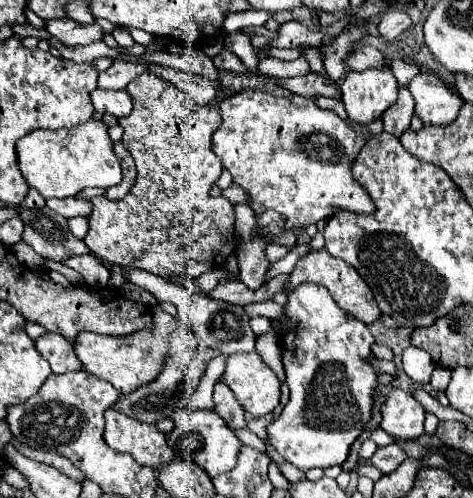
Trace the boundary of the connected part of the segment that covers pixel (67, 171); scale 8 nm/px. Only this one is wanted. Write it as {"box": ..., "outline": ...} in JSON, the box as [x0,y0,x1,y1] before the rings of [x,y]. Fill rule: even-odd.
{"box":[17,120,121,200],"outline":[[[101,120],[85,122],[83,126],[77,126],[75,130],[35,130],[17,142],[17,162],[27,186],[35,188],[45,200],[75,196],[79,190],[89,186],[111,188],[121,182],[119,158],[113,154],[113,142],[109,140],[107,126]]]}

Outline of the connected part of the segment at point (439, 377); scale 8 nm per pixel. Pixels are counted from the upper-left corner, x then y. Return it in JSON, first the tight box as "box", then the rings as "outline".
{"box":[431,366,451,390],"outline":[[[437,366],[435,372],[433,372],[433,376],[431,376],[431,386],[433,386],[433,390],[445,390],[449,378],[451,378],[451,368]]]}

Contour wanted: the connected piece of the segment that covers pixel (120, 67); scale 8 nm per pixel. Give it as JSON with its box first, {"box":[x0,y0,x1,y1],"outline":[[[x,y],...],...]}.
{"box":[99,60,149,90],"outline":[[[115,60],[105,72],[99,72],[99,88],[103,90],[123,90],[131,80],[149,72],[145,64],[133,64],[125,60]]]}

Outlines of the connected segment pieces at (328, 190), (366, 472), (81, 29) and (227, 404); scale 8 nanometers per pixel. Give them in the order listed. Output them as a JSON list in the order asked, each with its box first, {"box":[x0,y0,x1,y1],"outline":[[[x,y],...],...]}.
[{"box":[213,90,373,230],"outline":[[[245,90],[225,98],[221,104],[223,124],[213,134],[213,152],[223,162],[223,168],[231,172],[233,182],[243,186],[251,194],[255,208],[259,206],[277,210],[287,218],[285,230],[295,226],[317,224],[323,218],[333,216],[337,210],[351,210],[357,214],[371,214],[373,202],[367,192],[351,178],[351,160],[359,154],[365,138],[355,134],[333,110],[319,108],[313,100],[293,96],[275,98],[271,94]]]},{"box":[353,464,382,482],"outline":[[[356,464],[353,471],[355,471],[360,476],[366,476],[371,478],[374,482],[378,481],[382,476],[382,473],[380,470],[378,470],[374,466],[367,465],[367,464],[365,464],[365,466]]]},{"box":[45,20,103,46],"outline":[[[49,20],[45,30],[57,38],[63,46],[77,46],[77,44],[91,44],[103,38],[103,30],[97,22],[93,24],[79,24],[75,20]]]},{"box":[213,380,247,430],"outline":[[[221,380],[215,384],[213,402],[215,402],[215,408],[213,408],[215,414],[219,414],[231,430],[241,430],[247,426],[245,416],[243,416],[243,408],[239,406],[239,402],[231,394],[231,390]]]}]

